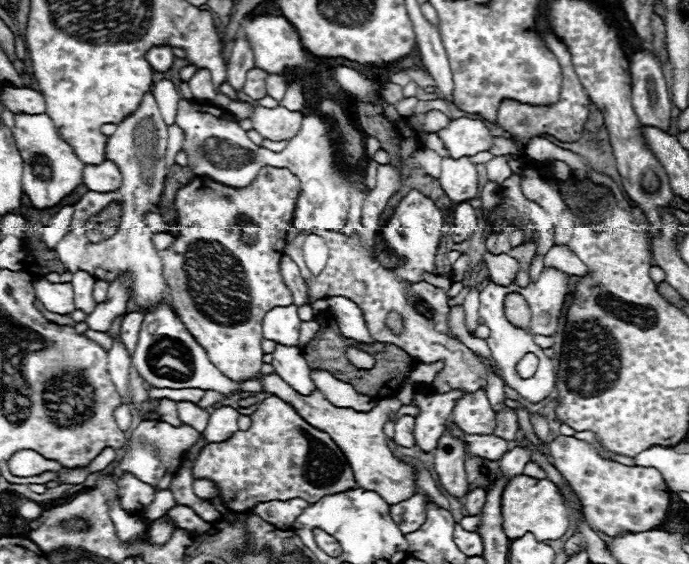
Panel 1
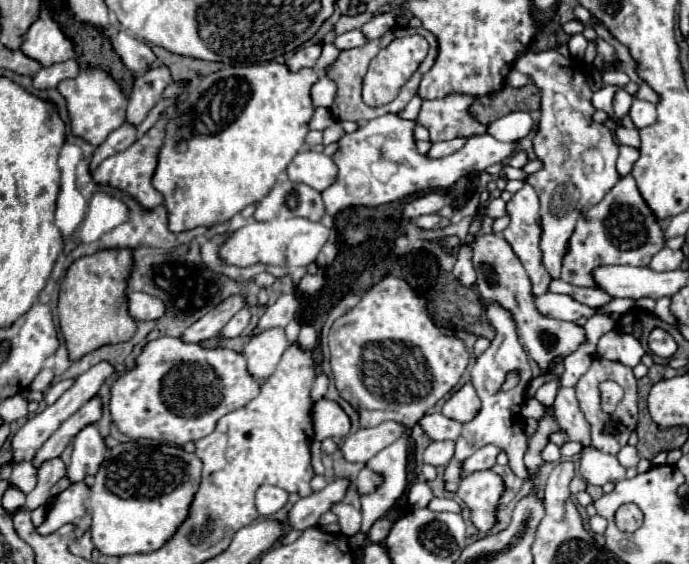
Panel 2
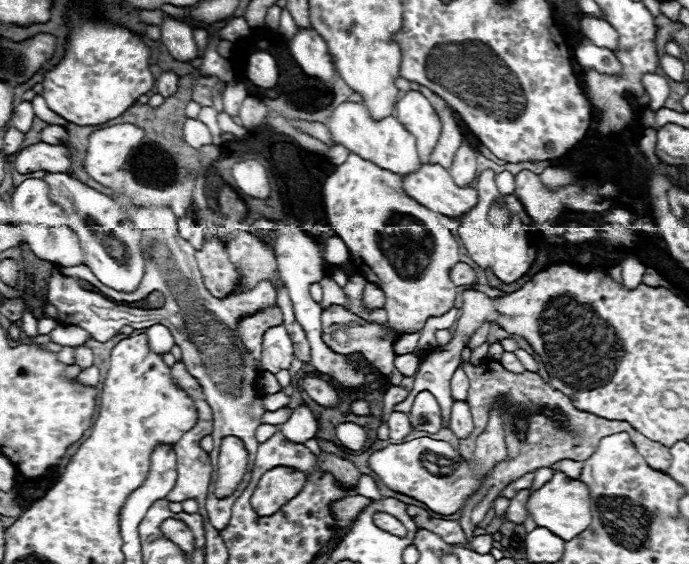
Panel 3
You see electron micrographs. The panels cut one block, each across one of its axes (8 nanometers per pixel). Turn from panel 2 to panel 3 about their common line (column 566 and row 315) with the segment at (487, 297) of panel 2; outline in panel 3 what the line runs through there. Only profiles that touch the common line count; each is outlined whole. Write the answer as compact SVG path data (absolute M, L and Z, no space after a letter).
M330 306L328 310L322 312L322 336L324 336L324 342L328 344L330 350L334 350L338 354L354 354L354 352L360 352L360 354L364 354L364 358L368 362L372 362L380 370L380 368L386 368L386 364L392 364L394 362L392 344L402 334L390 330L388 326L370 324L370 322L354 316L352 312L348 312L342 306Z

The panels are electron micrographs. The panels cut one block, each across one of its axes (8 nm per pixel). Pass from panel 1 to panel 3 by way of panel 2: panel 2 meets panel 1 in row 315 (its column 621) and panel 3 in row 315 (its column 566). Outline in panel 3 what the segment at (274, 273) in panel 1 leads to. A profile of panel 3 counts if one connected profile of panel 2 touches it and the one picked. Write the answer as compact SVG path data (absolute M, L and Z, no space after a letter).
M274 304L270 308L264 308L252 316L244 316L238 322L238 336L244 344L244 348L250 352L256 364L260 364L260 348L262 348L262 336L268 328L282 322L282 310Z

